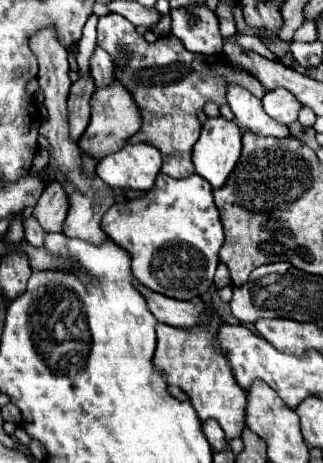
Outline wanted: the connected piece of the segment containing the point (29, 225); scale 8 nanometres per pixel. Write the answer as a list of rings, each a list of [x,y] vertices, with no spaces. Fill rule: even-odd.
[[[32,217],[24,223],[24,231],[26,231],[26,241],[28,243],[32,243],[34,247],[42,247],[44,245],[44,231]]]

